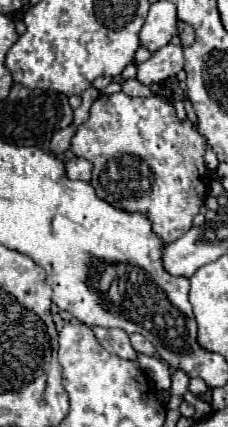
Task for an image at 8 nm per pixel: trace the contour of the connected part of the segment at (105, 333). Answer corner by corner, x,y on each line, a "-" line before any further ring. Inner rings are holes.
94,327
92,329
98,343
108,349
110,353
124,357
124,359
136,359
136,351
132,349
128,335
122,329
108,329
108,327

